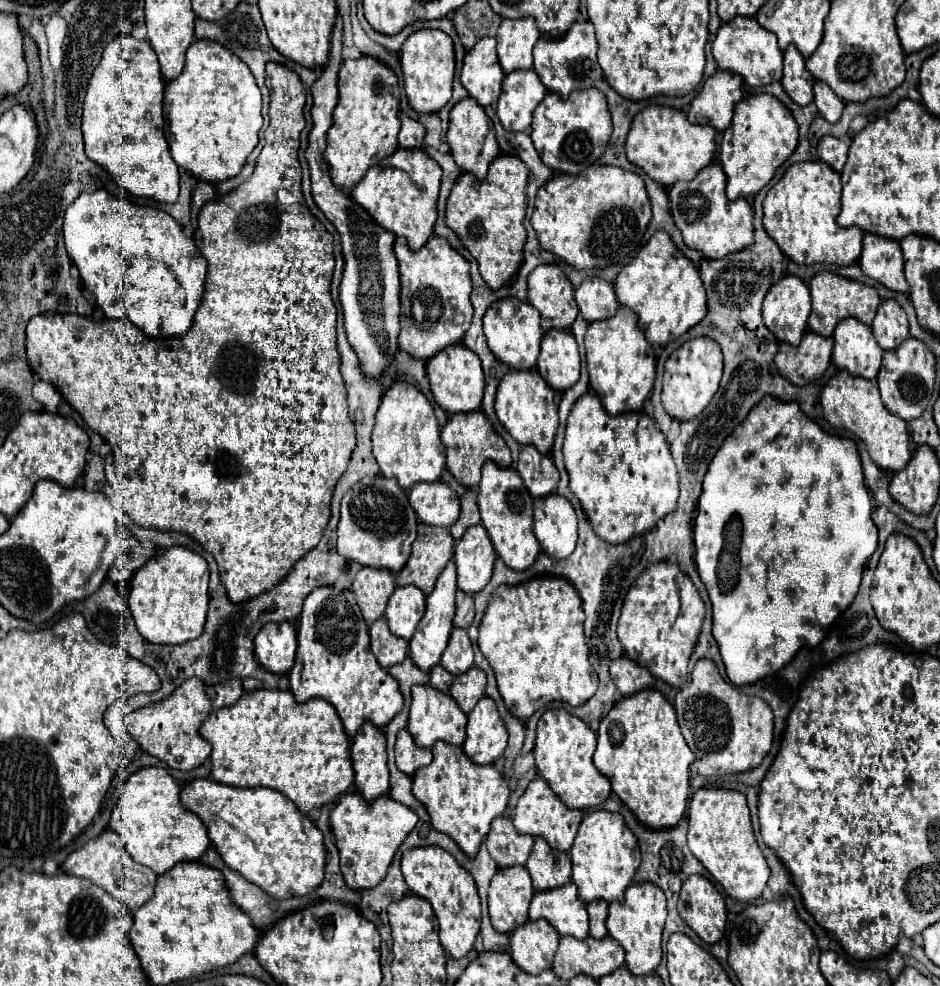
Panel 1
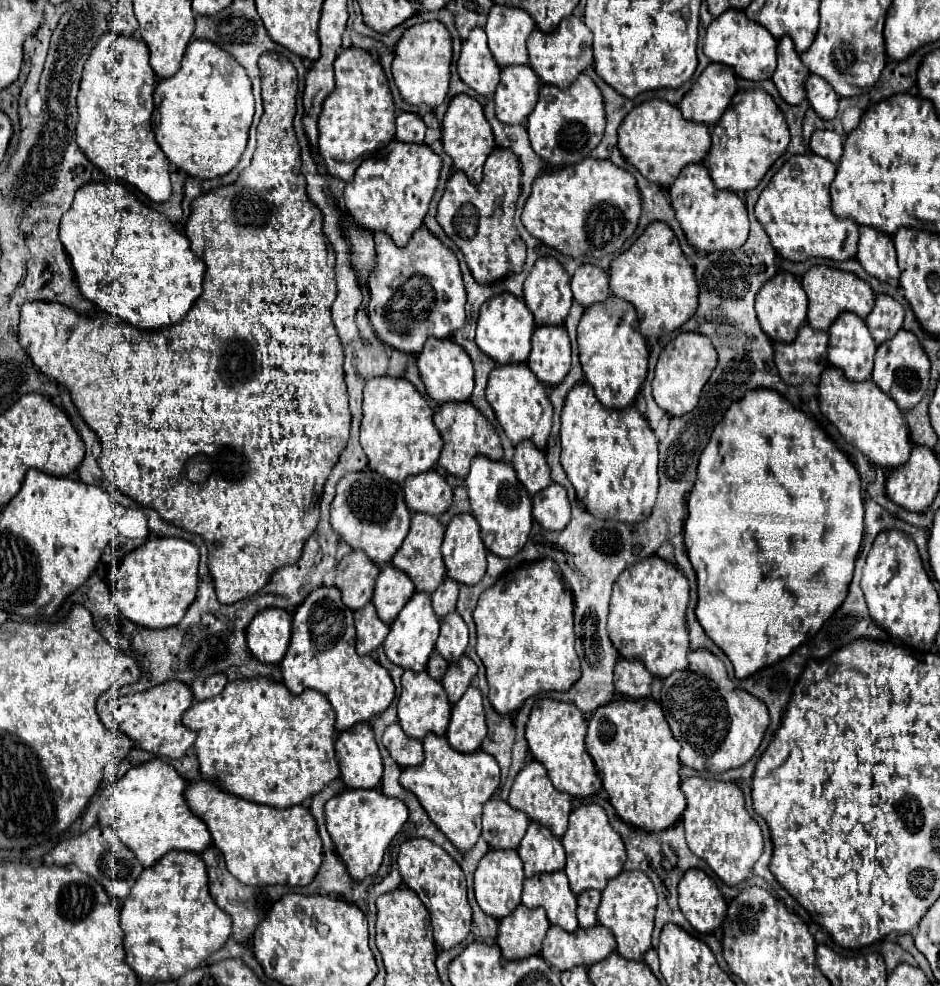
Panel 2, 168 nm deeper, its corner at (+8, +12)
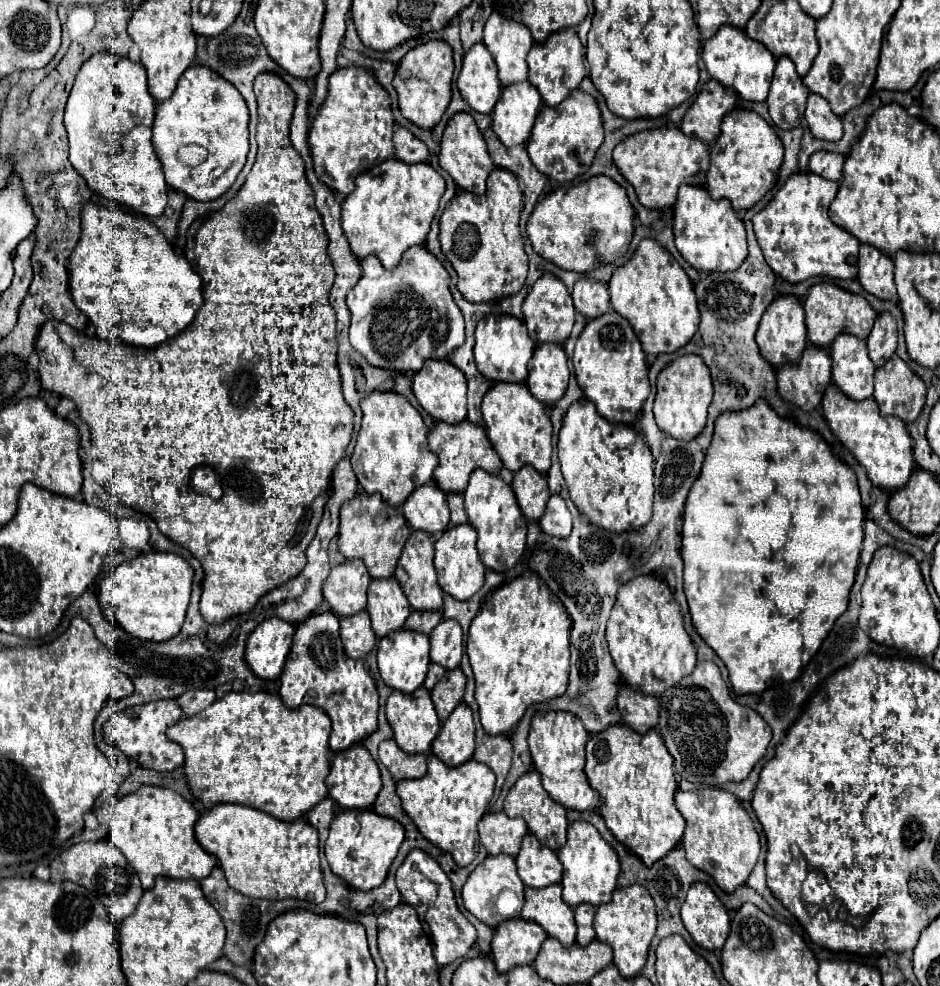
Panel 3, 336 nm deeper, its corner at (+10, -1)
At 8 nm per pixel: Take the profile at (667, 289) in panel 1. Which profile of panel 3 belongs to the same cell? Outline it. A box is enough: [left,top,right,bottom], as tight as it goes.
[608,238,700,354]

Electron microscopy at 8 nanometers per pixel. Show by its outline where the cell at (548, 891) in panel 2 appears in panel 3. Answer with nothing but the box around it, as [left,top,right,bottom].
[522,884,576,946]

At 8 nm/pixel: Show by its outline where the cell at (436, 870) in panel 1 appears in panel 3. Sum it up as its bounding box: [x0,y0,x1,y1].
[396,850,476,968]

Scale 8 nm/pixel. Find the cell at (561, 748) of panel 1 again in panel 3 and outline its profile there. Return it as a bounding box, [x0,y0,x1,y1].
[528,712,600,810]

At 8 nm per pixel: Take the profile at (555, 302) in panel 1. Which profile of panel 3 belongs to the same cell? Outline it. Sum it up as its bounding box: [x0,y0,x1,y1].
[522,274,576,344]

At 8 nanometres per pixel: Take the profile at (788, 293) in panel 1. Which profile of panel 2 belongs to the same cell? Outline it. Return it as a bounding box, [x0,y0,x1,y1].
[756,271,808,343]

